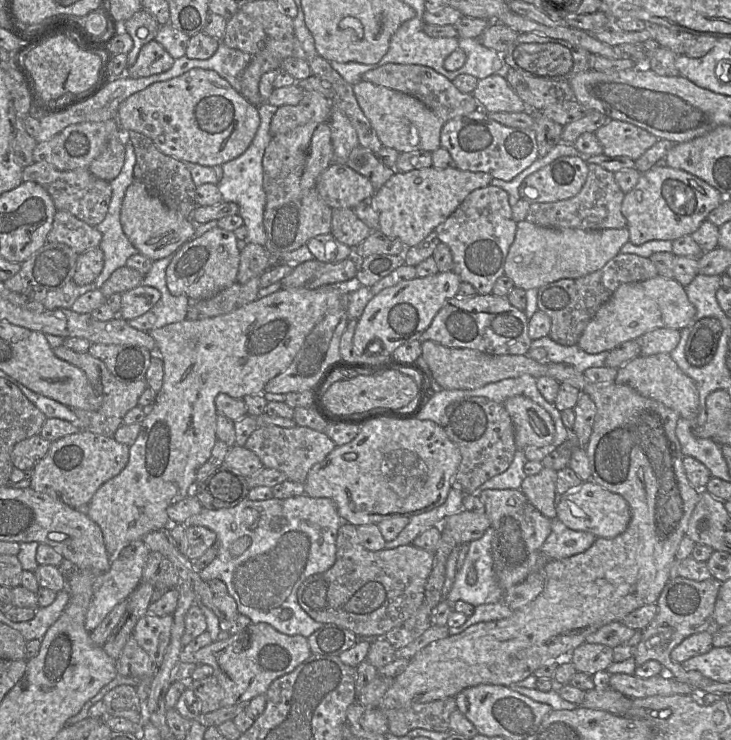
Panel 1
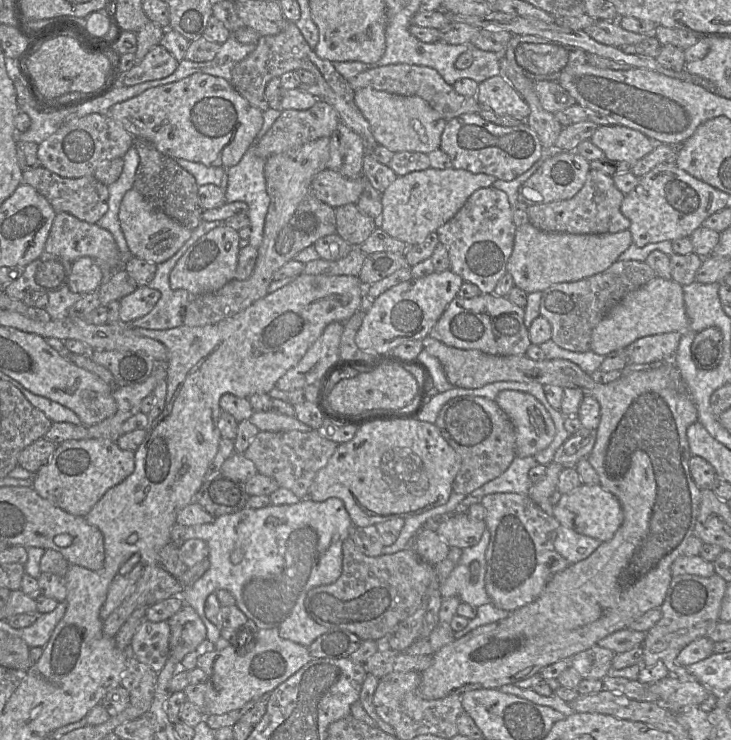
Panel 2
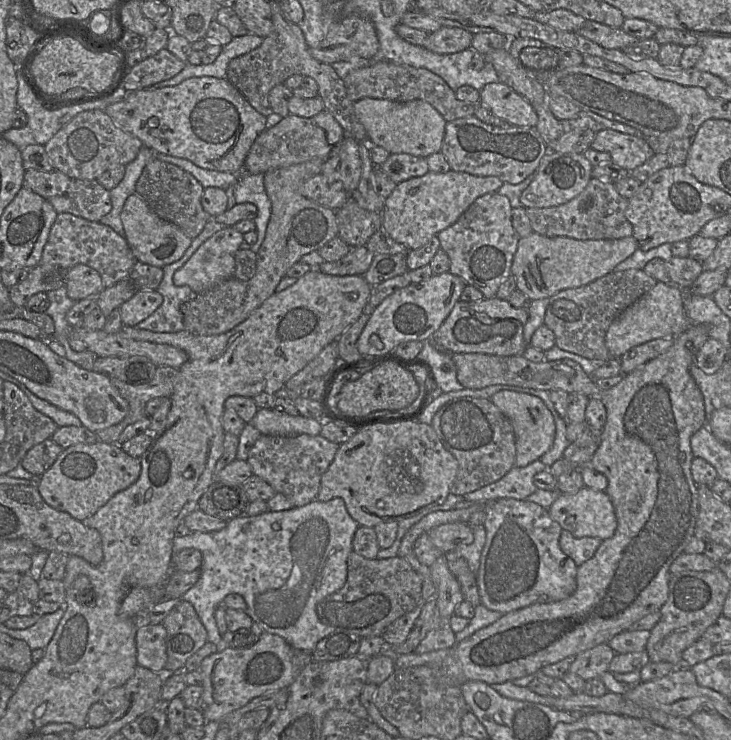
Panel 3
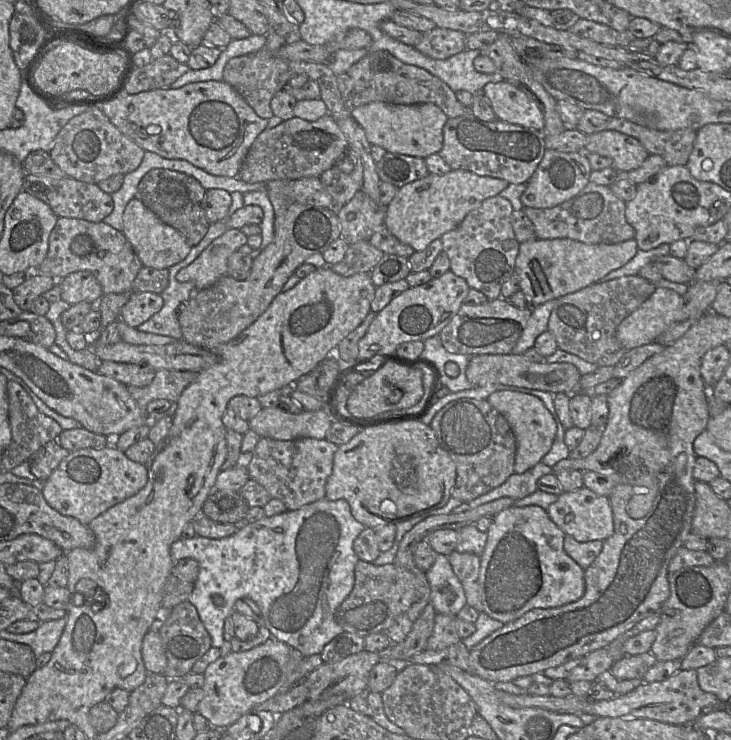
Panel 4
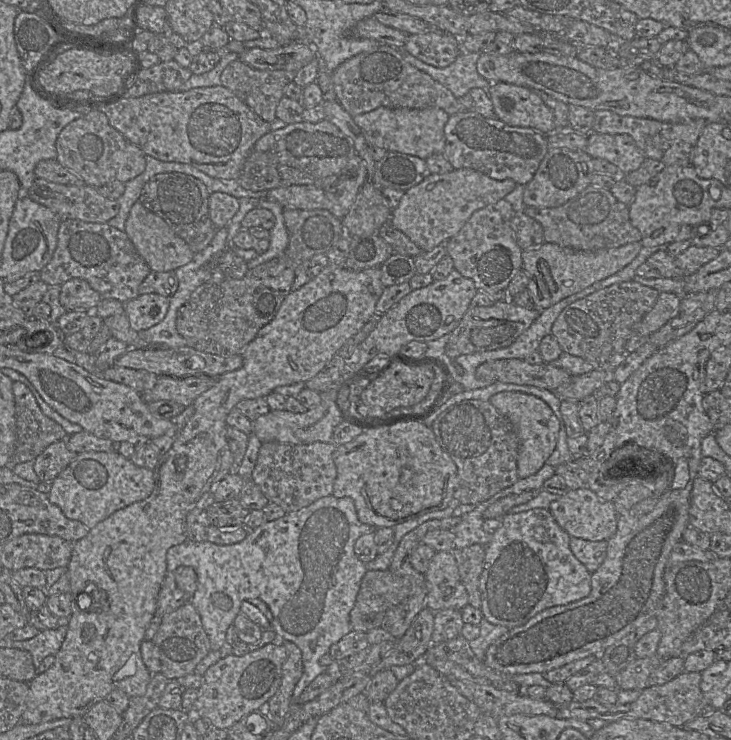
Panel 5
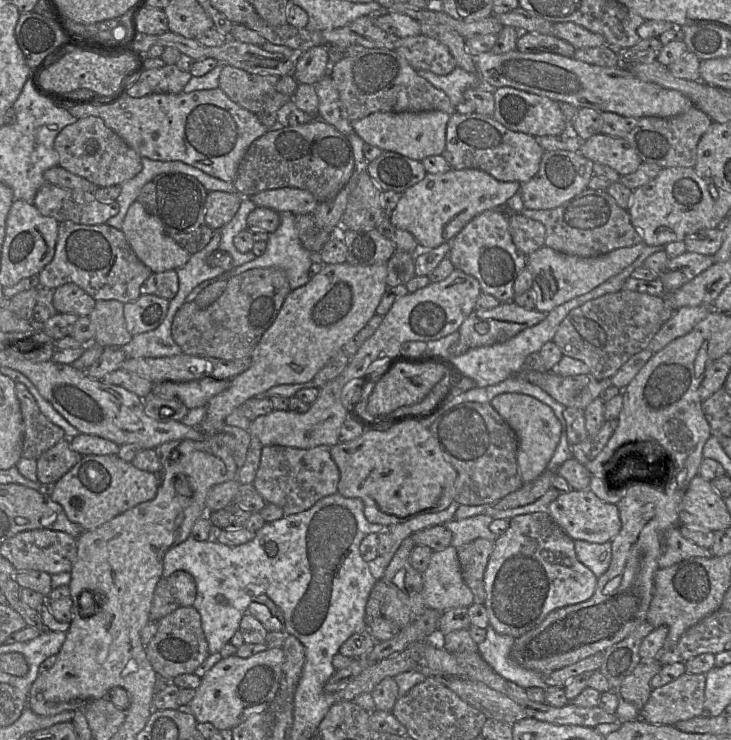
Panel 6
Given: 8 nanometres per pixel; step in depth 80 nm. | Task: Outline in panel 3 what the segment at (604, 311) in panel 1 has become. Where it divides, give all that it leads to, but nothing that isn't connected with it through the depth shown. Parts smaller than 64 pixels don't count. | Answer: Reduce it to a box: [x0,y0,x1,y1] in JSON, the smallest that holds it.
[605,282,690,358]

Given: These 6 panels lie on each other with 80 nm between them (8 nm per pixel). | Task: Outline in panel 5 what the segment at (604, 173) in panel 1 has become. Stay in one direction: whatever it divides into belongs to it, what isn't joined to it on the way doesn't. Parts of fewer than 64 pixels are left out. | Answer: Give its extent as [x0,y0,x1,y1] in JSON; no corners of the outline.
[525,184,641,251]

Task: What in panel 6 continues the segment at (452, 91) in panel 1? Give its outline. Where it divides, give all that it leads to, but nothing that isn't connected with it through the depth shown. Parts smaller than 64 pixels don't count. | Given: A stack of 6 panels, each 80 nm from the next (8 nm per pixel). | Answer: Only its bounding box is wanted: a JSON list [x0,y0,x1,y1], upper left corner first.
[329,48,456,122]

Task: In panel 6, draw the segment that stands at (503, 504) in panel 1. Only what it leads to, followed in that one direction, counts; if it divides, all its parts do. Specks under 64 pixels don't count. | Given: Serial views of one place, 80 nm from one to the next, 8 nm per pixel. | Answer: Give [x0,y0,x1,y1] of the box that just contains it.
[484,512,597,638]

